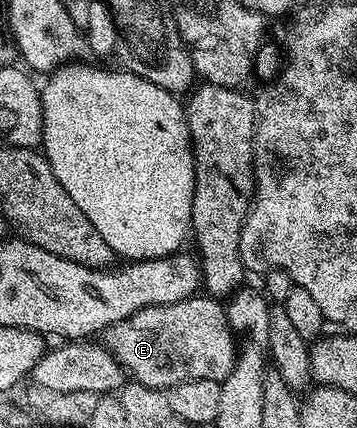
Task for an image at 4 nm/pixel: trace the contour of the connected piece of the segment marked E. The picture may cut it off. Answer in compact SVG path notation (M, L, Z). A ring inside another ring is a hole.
M201 293L171 305L139 309L110 327L107 336L107 350L125 375L148 387L172 389L192 379L220 383L237 363L239 343L229 327L225 303Z

